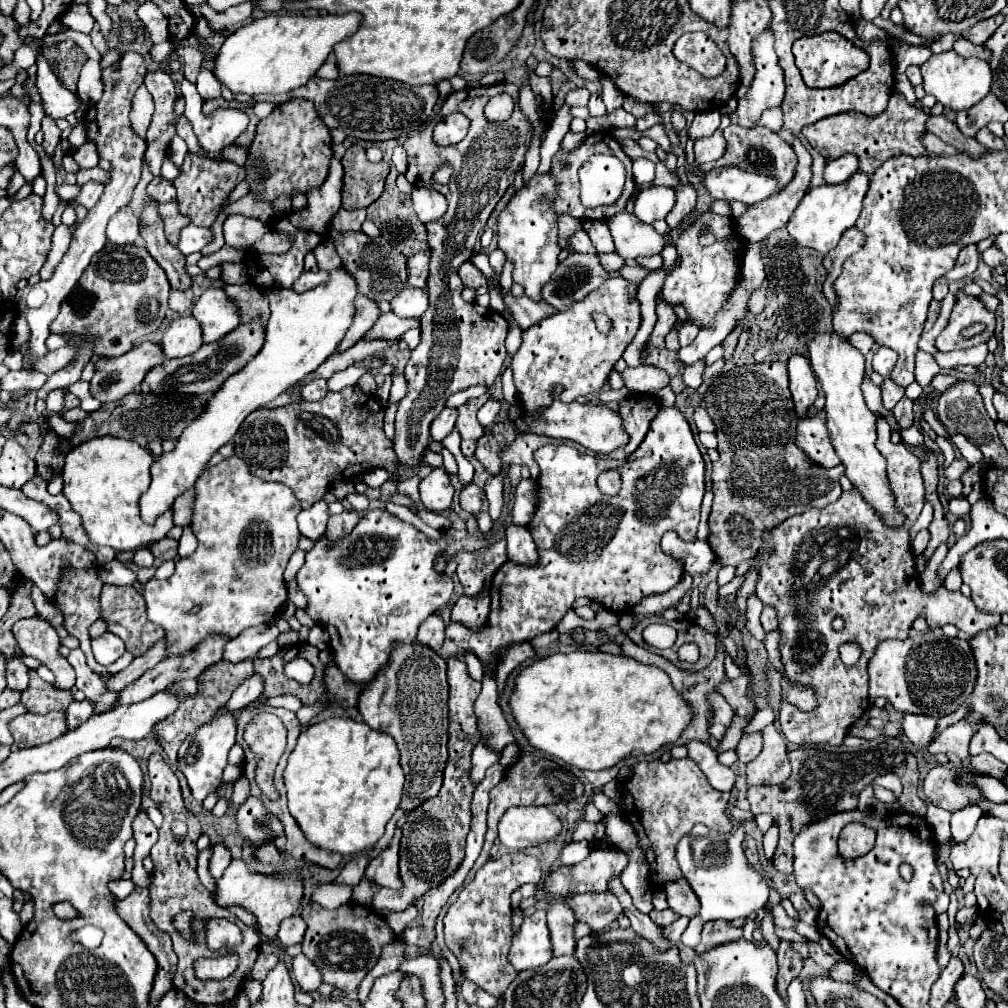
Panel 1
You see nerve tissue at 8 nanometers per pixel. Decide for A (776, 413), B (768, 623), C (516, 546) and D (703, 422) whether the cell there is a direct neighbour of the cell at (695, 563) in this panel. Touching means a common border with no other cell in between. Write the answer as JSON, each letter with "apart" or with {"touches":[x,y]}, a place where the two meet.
{"A":{"touches":[713,548]},"B":"apart","C":"apart","D":"apart"}

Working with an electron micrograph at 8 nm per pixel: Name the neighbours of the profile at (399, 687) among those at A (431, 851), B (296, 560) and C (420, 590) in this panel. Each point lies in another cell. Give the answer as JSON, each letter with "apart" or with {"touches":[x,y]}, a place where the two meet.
{"A":{"touches":[446,742]},"B":"apart","C":{"touches":[388,660]}}

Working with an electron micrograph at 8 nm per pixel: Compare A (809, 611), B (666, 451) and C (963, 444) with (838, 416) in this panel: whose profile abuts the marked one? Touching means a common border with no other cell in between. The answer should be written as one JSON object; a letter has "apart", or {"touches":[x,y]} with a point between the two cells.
{"A":{"touches":[889,486]},"B":"apart","C":"apart"}

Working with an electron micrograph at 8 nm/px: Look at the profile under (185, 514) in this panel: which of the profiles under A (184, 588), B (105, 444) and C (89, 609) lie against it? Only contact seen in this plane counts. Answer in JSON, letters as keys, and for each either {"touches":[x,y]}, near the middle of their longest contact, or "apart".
{"A":{"touches":[193,505]},"B":{"touches":[172,516]},"C":"apart"}

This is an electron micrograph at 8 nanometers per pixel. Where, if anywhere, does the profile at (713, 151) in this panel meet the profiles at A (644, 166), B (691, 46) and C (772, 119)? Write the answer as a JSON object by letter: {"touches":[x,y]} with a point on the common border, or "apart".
{"A":"apart","B":"apart","C":"apart"}

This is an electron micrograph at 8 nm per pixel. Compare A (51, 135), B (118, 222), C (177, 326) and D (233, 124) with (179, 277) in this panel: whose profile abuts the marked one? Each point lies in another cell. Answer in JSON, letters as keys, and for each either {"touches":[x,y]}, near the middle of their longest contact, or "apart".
{"A":"apart","B":{"touches":[139,228]},"C":"apart","D":"apart"}

